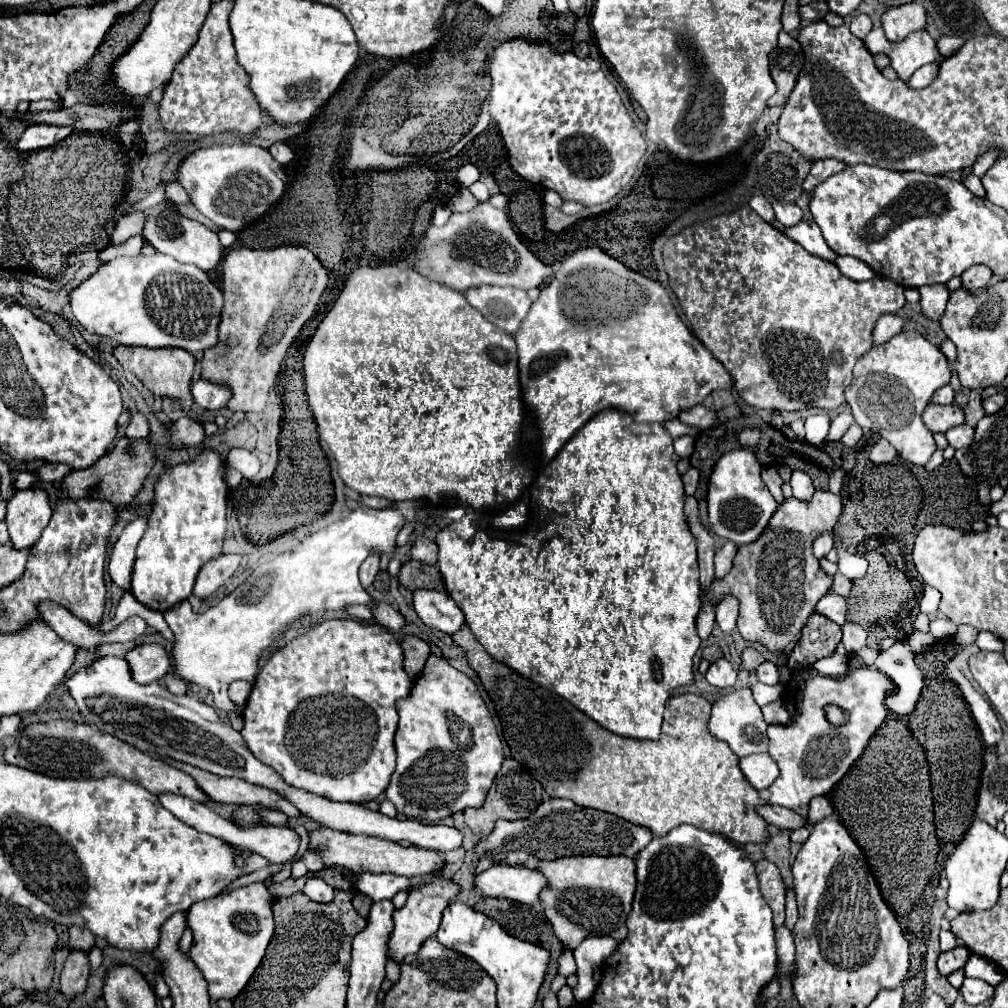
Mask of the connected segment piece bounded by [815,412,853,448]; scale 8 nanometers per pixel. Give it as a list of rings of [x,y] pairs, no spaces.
[[[841,412],[839,418],[835,418],[835,420],[831,422],[831,430],[829,430],[827,438],[825,438],[821,444],[817,444],[815,448],[823,448],[823,446],[827,446],[827,444],[831,444],[831,442],[839,442],[851,424],[853,424],[853,416]]]

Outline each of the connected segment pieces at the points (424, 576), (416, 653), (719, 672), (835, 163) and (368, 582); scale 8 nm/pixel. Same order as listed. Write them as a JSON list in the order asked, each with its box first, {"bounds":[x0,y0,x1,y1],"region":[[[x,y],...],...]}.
[{"bounds":[399,560,445,590],"region":[[[409,560],[401,566],[399,582],[407,590],[419,590],[419,588],[431,588],[431,590],[445,590],[443,578],[435,566],[427,566],[417,560]]]},{"bounds":[401,636,431,680],"region":[[[413,636],[403,638],[401,644],[405,648],[405,670],[409,672],[409,676],[413,680],[417,680],[421,676],[421,670],[425,666],[425,660],[429,658],[431,650],[429,650],[429,646],[423,640],[413,638]]]},{"bounds":[705,658,737,690],"region":[[[725,658],[713,662],[705,674],[707,682],[721,688],[721,690],[727,690],[727,688],[733,688],[735,686],[735,680],[737,680],[737,672],[733,668],[733,664]]]},{"bounds":[803,158,847,192],"region":[[[833,158],[815,160],[809,176],[807,176],[805,182],[803,182],[803,190],[805,190],[805,192],[811,192],[817,184],[821,184],[821,182],[827,180],[829,176],[833,176],[833,174],[845,170],[845,168],[847,168],[847,164],[843,164],[843,162],[839,162],[839,160],[833,160]]]},{"bounds":[359,556,379,588],"region":[[[369,556],[369,560],[365,560],[361,564],[361,570],[359,570],[359,578],[361,578],[363,588],[373,586],[377,572],[379,572],[379,558],[377,556]]]}]

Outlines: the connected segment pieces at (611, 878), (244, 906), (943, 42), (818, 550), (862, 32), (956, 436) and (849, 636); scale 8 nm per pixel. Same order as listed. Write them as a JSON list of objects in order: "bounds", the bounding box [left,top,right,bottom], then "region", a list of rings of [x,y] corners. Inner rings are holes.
[{"bounds":[537,856,635,950],"region":[[[565,856],[537,864],[547,880],[539,900],[555,936],[565,948],[575,950],[589,936],[607,936],[623,926],[635,894],[635,860],[627,856]]]},{"bounds":[187,882,275,1000],"region":[[[257,882],[231,890],[223,896],[203,900],[189,908],[187,926],[193,930],[193,946],[189,956],[207,980],[209,996],[213,1000],[237,998],[259,968],[275,930],[271,906],[271,892],[267,892],[265,884]]]},{"bounds":[937,36,963,58],"region":[[[941,36],[937,40],[937,50],[941,54],[941,58],[949,58],[957,48],[961,48],[963,40],[959,36]]]},{"bounds":[813,534,833,558],"region":[[[823,534],[815,540],[813,544],[813,552],[815,552],[815,558],[825,558],[829,552],[833,550],[833,536],[831,534]]]},{"bounds":[851,14,871,38],"region":[[[857,14],[857,16],[853,16],[853,20],[851,20],[851,32],[857,36],[857,38],[865,38],[867,34],[869,34],[869,30],[871,30],[871,18],[867,16],[867,14]]]},{"bounds":[945,424,975,450],"region":[[[961,424],[961,426],[955,426],[955,428],[947,430],[945,436],[947,436],[949,444],[951,444],[955,450],[959,450],[959,448],[965,448],[965,446],[973,444],[973,432],[975,432],[975,430],[973,430],[971,426]]]},{"bounds":[843,622,867,652],"region":[[[847,622],[843,626],[843,644],[847,648],[847,652],[857,652],[865,646],[865,640],[867,640],[867,630],[861,628],[859,624],[855,622]]]}]

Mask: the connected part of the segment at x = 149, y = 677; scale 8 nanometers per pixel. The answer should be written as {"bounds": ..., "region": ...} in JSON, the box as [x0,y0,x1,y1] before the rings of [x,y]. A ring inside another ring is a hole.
{"bounds":[125,644,171,684],"region":[[[141,644],[133,648],[125,660],[129,662],[133,678],[139,684],[157,682],[171,670],[171,656],[159,644]]]}

